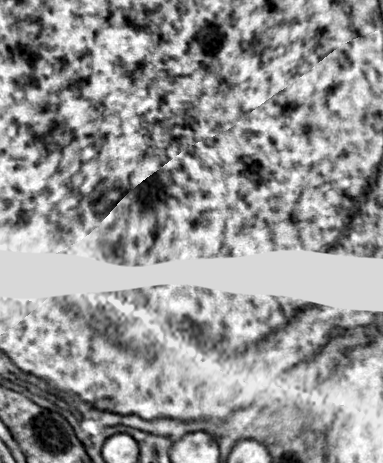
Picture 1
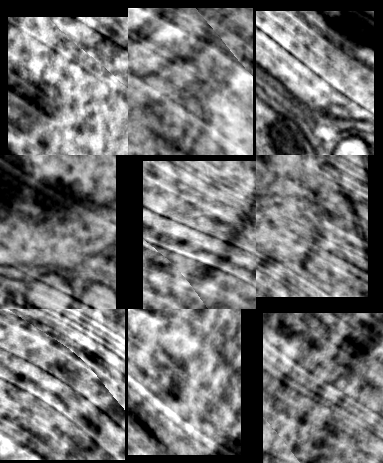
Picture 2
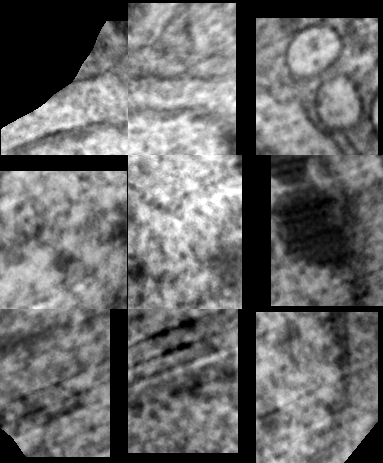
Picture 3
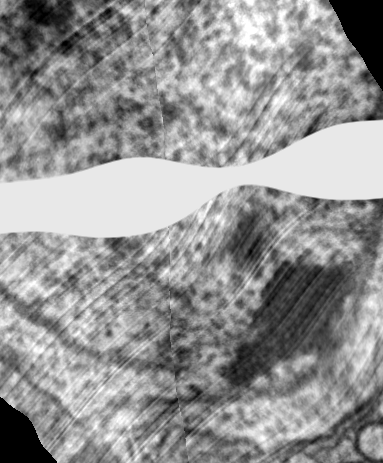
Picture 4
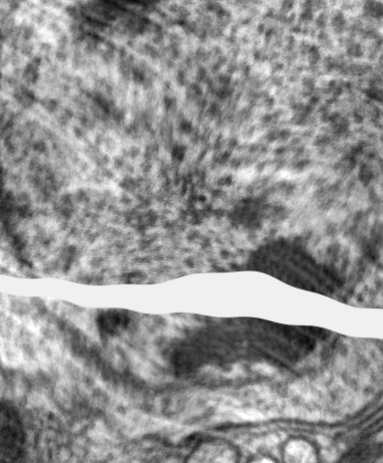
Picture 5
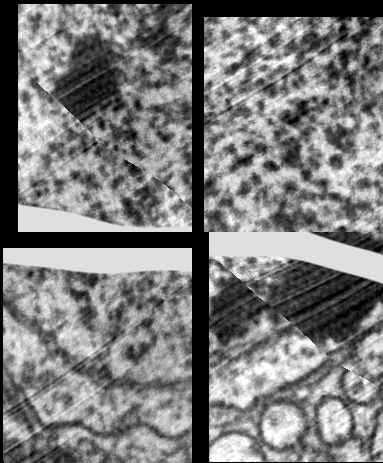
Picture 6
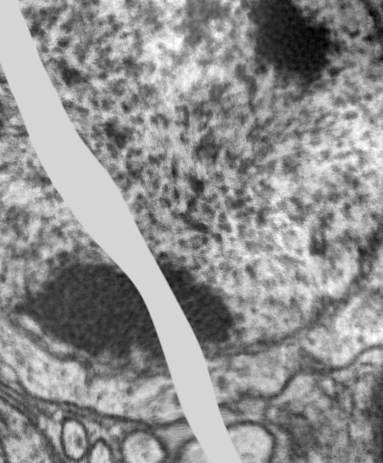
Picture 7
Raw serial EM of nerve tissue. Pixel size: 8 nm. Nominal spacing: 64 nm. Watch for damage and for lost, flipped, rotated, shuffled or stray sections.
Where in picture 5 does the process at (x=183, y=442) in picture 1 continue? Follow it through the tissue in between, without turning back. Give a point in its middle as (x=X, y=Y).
(x=212, y=460)

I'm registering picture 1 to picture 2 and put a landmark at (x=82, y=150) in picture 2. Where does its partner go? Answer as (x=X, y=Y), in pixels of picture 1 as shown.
(x=197, y=246)

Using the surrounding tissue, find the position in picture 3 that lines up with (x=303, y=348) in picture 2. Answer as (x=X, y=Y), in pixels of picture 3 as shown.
(x=72, y=373)

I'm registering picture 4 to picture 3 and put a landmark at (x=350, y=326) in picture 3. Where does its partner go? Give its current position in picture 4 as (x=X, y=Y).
(x=382, y=230)

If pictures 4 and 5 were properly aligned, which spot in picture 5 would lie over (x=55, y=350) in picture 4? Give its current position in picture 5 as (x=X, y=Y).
(x=10, y=264)

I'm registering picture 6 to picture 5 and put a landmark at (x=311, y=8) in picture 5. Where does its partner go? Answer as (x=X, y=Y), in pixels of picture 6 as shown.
(x=276, y=34)

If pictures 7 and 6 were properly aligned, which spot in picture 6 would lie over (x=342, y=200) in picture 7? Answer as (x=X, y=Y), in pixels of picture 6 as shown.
(x=48, y=282)

